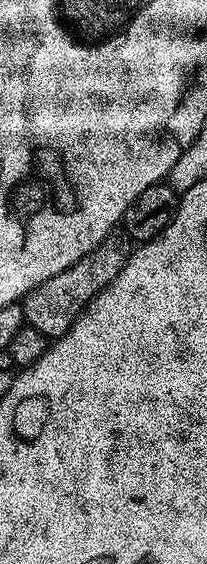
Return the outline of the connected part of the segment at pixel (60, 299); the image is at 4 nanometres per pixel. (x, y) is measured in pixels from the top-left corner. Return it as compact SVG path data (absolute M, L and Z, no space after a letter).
M108 234L96 251L89 252L81 261L57 273L57 277L45 281L27 294L21 303L26 326L37 329L42 335L47 336L48 340L59 339L78 321L83 310L114 281L117 273L121 273L132 250L132 240L128 239L126 234Z

